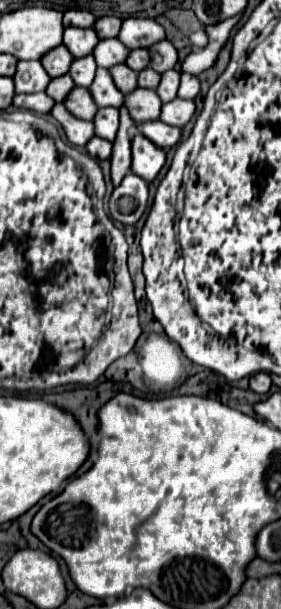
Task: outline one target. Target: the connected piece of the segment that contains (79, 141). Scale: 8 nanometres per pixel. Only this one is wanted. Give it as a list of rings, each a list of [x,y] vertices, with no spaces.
[[[56,103],[50,111],[50,115],[62,125],[64,133],[66,133],[66,139],[76,145],[76,147],[84,147],[88,143],[88,139],[94,137],[92,133],[92,121],[80,121],[76,117],[72,117],[62,103]]]

